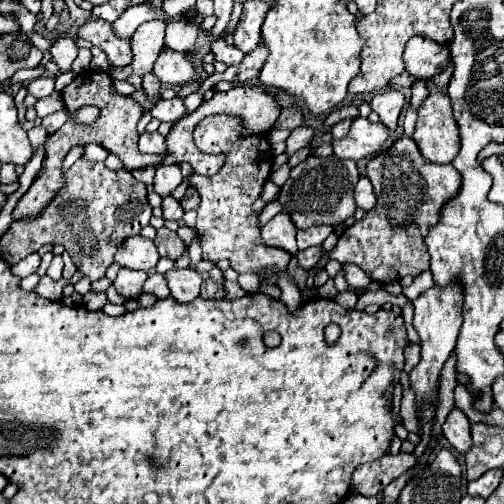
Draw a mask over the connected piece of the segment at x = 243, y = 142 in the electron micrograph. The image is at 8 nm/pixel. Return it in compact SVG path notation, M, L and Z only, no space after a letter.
M228 114L208 116L194 128L194 142L206 154L224 154L224 166L214 176L190 176L190 186L194 186L200 194L198 206L198 222L196 232L202 244L202 258L208 262L216 262L226 258L230 268L238 274L258 272L260 268L274 266L278 270L286 270L290 262L290 254L280 248L268 248L260 244L260 220L258 212L252 204L260 198L262 188L272 172L272 148L266 134L244 134L242 120Z

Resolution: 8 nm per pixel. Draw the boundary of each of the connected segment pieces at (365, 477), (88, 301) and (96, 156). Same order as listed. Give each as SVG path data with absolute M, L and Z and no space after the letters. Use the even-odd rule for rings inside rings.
M398 452L394 456L384 454L380 460L372 464L364 464L354 472L352 490L362 496L378 496L392 480L406 474L416 466L414 454Z
M88 292L82 296L82 306L88 310L102 310L102 306L106 304L106 294L104 292Z
M88 144L88 146L84 146L86 148L86 152L84 152L84 160L92 160L92 162L104 162L110 154L106 152L106 148L102 148L100 144Z

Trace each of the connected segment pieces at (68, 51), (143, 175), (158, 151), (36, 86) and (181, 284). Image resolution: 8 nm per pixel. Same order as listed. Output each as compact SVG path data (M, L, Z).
M60 38L50 48L50 60L56 62L62 72L72 70L72 62L74 62L76 54L78 54L78 48L72 38Z
M147 166L144 168L133 170L131 173L140 182L144 182L147 186L152 185L155 177L156 167Z
M144 132L144 134L140 136L140 152L164 156L164 154L166 154L166 138L160 136L158 132L154 132L154 134Z
M42 76L42 78L36 78L34 82L30 82L28 86L28 92L36 98L44 98L44 96L50 96L54 92L54 78L50 76Z
M172 268L164 274L164 278L168 282L170 296L176 298L178 302L192 302L194 298L198 298L202 278L196 270L192 270L192 268Z

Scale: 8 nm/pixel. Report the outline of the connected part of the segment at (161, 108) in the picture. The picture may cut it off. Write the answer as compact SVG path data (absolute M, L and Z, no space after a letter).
M160 98L152 110L150 110L152 118L160 120L160 122L176 122L184 116L184 104L182 98L172 98L172 100L164 100Z

